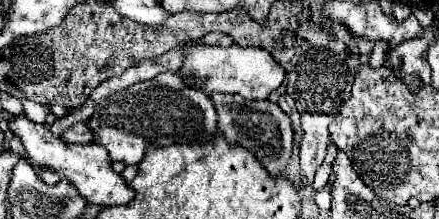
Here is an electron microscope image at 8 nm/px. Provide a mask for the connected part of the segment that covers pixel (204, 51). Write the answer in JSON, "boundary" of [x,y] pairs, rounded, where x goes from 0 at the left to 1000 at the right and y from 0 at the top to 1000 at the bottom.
{"boundary":[[[435,205],[421,233],[421,279],[408,315],[417,379],[426,397],[453,406],[472,434],[481,425],[540,425],[558,452],[590,461],[608,452],[649,361],[649,315],[595,215],[481,215],[481,205]]]}

